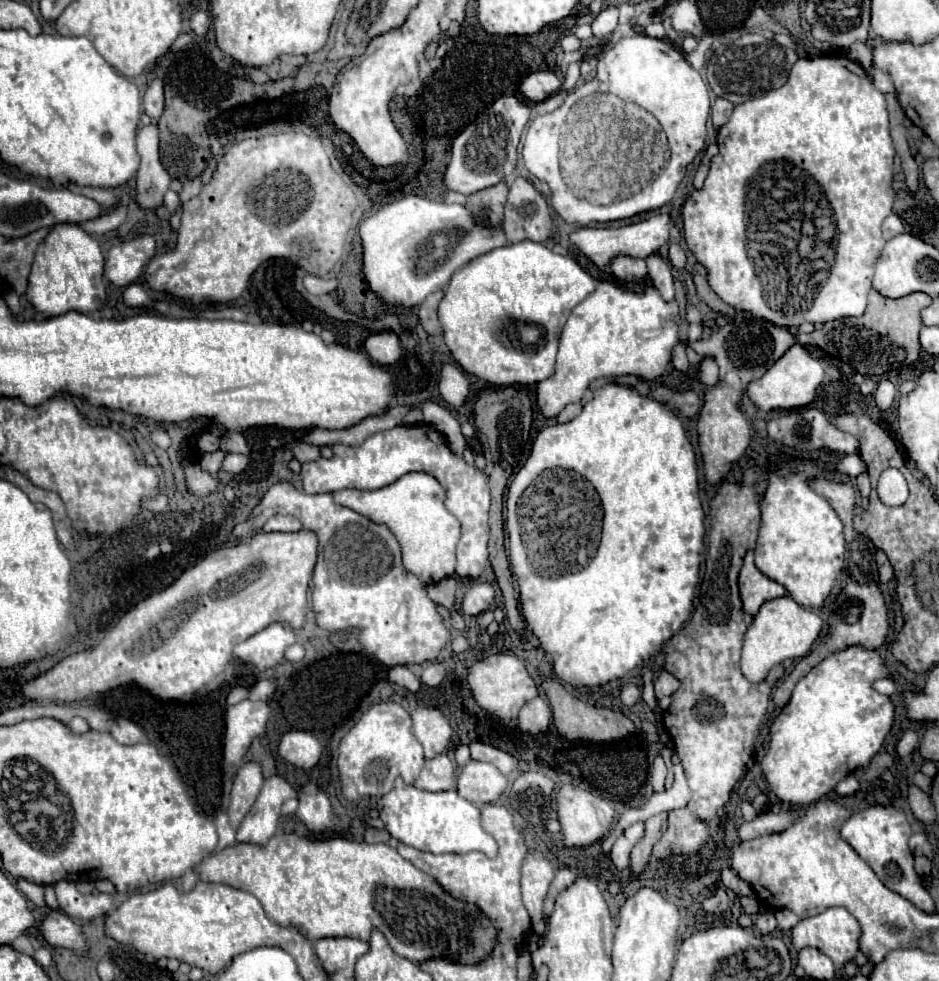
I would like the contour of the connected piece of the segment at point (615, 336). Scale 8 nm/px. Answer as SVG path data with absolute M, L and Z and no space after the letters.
M599 282L597 290L579 302L563 332L557 354L555 374L537 384L537 404L547 418L555 418L567 404L579 402L595 378L633 374L655 381L671 362L673 348L679 344L679 304L665 302L657 288L631 292L619 284Z

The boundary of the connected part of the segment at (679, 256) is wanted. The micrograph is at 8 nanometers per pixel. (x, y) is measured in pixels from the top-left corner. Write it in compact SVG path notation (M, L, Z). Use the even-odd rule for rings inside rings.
M671 244L671 246L669 246L669 260L671 260L671 264L673 264L677 270L683 270L683 268L687 266L685 250L683 250L679 244Z

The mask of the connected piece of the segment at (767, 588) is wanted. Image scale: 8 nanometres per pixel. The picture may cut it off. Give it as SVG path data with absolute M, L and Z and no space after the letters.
M747 552L745 556L739 574L739 592L743 600L743 610L751 616L759 612L759 606L763 602L787 594L787 590L781 584L777 584L775 580L767 578L763 572L757 570L757 566L753 564L753 552Z

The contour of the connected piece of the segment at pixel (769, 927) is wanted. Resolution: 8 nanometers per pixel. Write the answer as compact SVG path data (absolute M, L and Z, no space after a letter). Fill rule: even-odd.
M761 912L761 914L757 914L755 926L757 926L757 930L759 930L761 934L771 934L771 932L777 928L775 914L773 914L773 912Z

